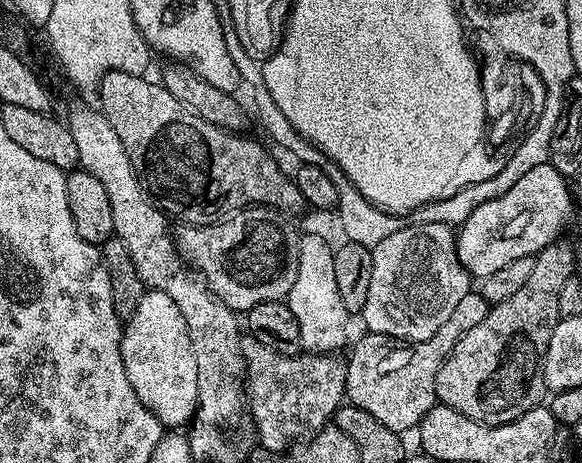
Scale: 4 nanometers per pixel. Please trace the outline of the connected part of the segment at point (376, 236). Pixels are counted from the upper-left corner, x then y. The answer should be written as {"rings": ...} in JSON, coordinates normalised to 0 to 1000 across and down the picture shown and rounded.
{"rings":[[[440,179],[433,192],[433,218],[440,225],[440,244],[447,251],[447,270],[490,322],[495,330],[503,330],[510,339],[510,350],[538,356],[548,367],[560,374],[567,393],[574,395],[574,406],[581,417],[581,462],[584,460],[584,486],[591,492],[591,512],[600,521],[615,525],[617,529],[631,529],[644,533],[649,525],[656,525],[656,516],[663,516],[663,508],[677,508],[677,499],[694,492],[698,477],[692,467],[665,460],[646,445],[636,441],[624,421],[608,404],[608,395],[601,395],[601,387],[595,387],[595,378],[574,354],[560,335],[553,335],[553,326],[546,326],[534,313],[526,298],[512,292],[512,283],[505,283],[505,274],[498,274],[498,257],[491,257],[491,248],[485,248],[485,240],[478,240],[478,222],[471,222],[471,214],[464,214],[464,197],[457,197],[452,179]]]}

